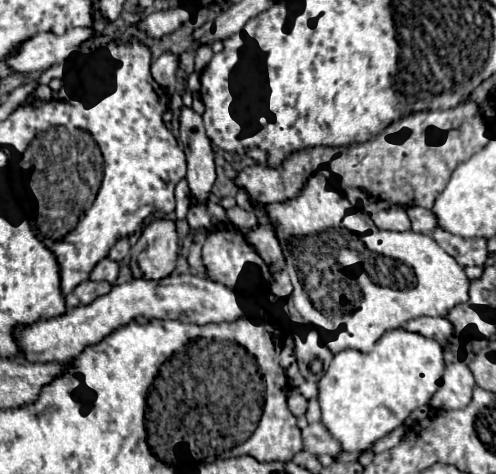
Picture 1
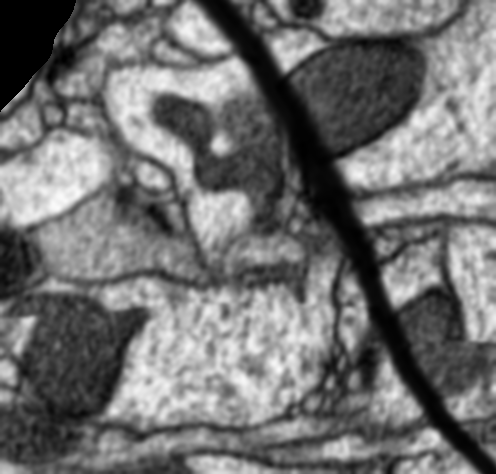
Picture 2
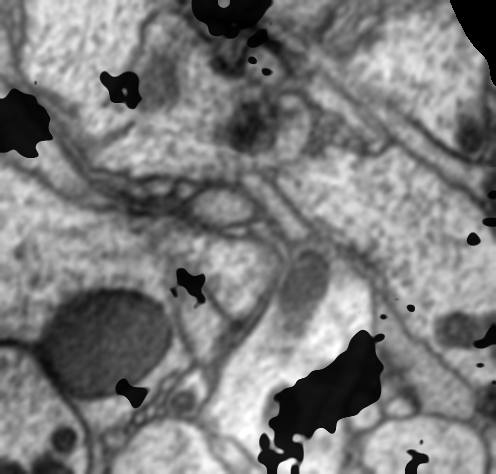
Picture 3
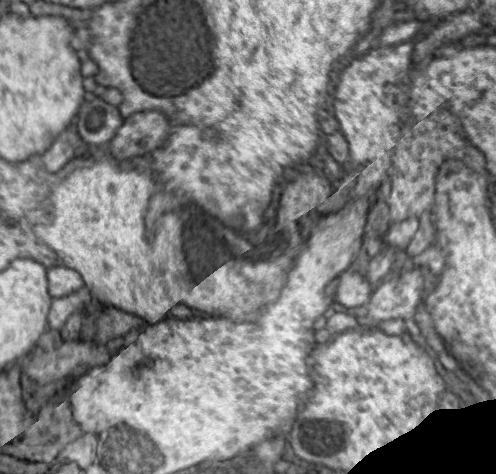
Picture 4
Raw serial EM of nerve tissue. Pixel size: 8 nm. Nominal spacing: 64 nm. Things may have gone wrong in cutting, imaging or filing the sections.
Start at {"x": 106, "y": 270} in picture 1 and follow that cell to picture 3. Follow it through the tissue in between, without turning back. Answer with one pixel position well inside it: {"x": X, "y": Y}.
{"x": 161, "y": 189}

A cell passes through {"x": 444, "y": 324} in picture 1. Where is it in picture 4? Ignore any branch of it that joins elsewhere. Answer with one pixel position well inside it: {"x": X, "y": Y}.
{"x": 63, "y": 148}

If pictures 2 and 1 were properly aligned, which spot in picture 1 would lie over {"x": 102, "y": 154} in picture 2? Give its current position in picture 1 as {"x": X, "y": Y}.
{"x": 442, "y": 227}

